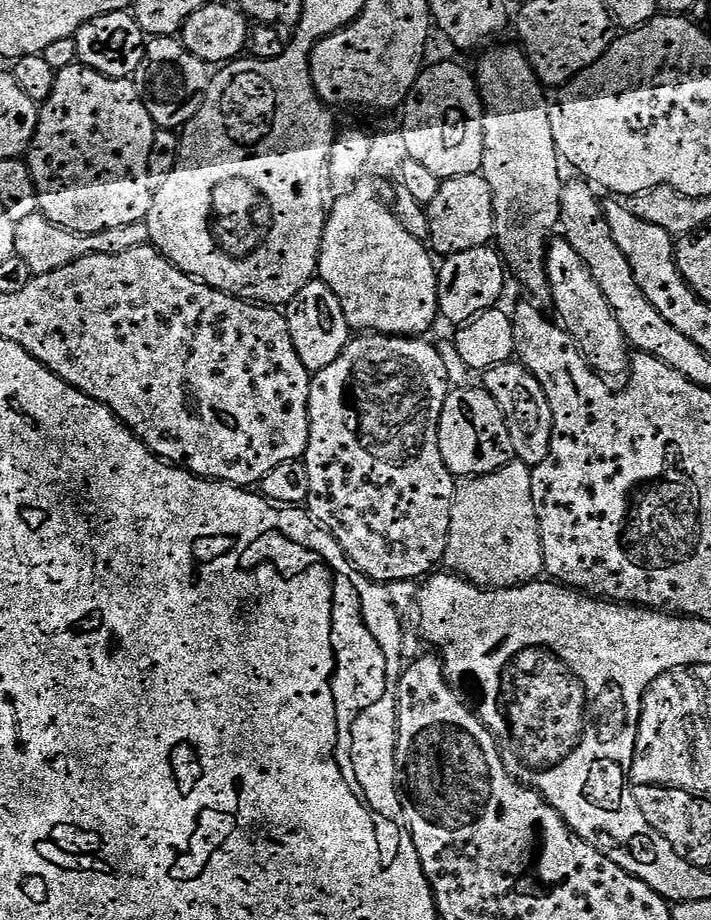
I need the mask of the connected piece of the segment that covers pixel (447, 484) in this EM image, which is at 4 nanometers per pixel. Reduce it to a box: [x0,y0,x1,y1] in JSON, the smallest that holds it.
[302,334,458,586]

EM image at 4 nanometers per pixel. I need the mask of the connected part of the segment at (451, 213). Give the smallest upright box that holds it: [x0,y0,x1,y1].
[426,175,496,257]

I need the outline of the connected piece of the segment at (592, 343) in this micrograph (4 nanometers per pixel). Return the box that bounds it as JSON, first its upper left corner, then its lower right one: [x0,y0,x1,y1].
[546,238,630,378]

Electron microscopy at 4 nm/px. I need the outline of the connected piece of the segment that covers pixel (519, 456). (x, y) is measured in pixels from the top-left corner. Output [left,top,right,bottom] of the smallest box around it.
[482,362,552,466]

